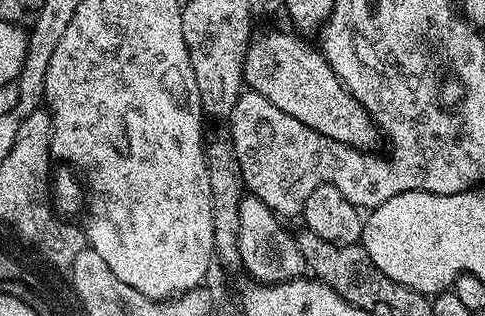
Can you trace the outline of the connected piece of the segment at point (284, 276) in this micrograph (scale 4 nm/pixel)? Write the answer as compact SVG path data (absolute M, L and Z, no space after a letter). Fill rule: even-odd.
M244 195L241 202L241 226L239 227L239 258L247 267L252 281L260 284L282 284L285 280L298 280L308 271L307 259L301 254L299 241L287 233L282 219L256 196Z

